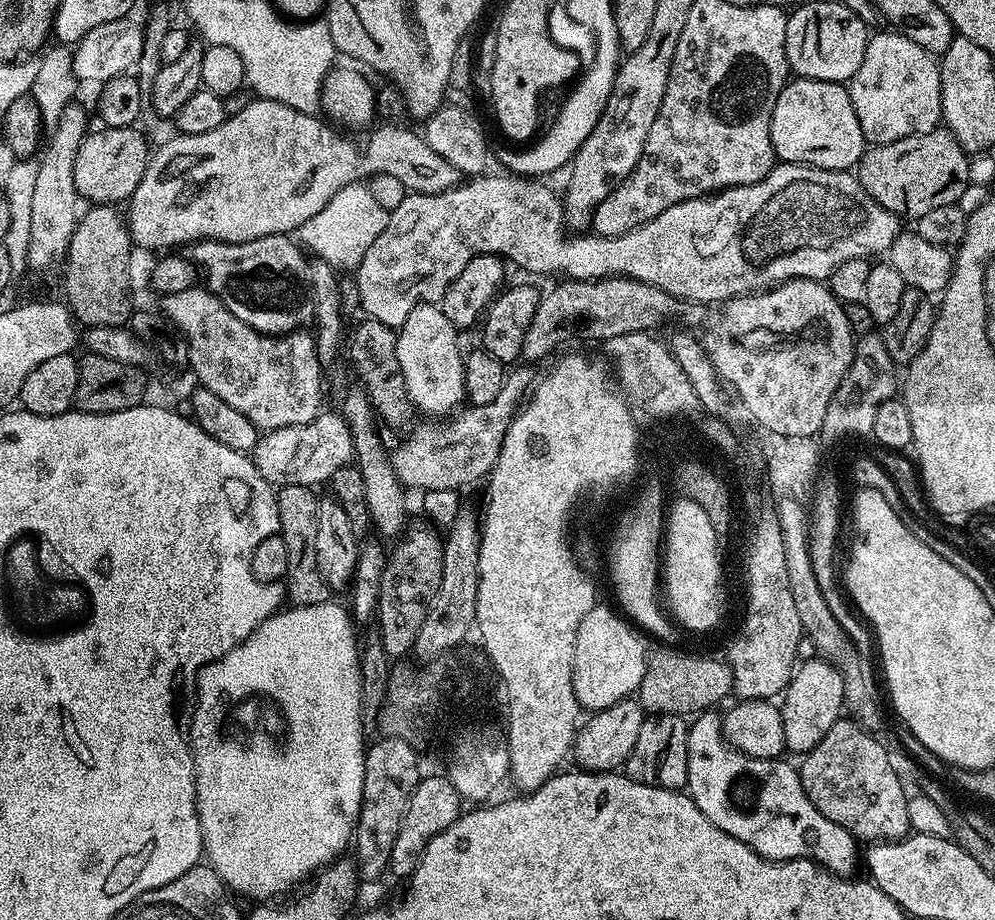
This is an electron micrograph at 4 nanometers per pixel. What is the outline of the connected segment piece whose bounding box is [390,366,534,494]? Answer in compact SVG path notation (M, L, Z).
M513 367L508 372L502 394L498 394L494 402L486 402L486 406L465 407L447 422L424 422L428 424L422 425L417 432L409 431L409 436L396 449L391 449L392 465L405 489L421 488L420 492L424 494L436 490L457 491L487 477L498 458L506 430L522 407L526 390L534 384L533 369L520 367Z

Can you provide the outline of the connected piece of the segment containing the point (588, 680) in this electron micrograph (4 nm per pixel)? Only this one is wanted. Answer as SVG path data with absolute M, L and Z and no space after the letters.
M597 602L590 614L582 618L574 638L574 698L580 703L581 709L589 713L600 712L606 706L614 706L614 702L629 699L639 689L642 674L648 665L644 644L639 640L641 637L623 615L613 612L604 602Z

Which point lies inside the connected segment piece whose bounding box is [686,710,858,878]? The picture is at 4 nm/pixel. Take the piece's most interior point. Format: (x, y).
(761, 802)

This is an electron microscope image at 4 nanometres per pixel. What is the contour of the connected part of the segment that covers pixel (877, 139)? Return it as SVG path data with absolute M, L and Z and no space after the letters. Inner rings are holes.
M887 30L888 32L873 31L868 37L866 54L862 54L862 66L852 75L851 80L847 81L846 87L850 94L850 102L854 102L854 114L858 114L858 126L862 126L862 134L869 145L889 144L895 140L901 140L907 136L921 136L927 132L933 132L936 128L941 127L942 117L940 114L940 65L934 59L933 53L927 52L918 42L906 38L901 32Z

